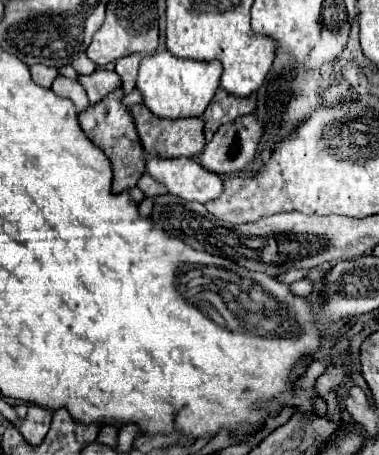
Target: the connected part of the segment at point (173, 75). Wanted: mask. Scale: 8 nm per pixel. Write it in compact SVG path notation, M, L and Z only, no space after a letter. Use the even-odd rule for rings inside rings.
M156 52L140 60L136 88L144 98L144 106L158 118L194 118L200 116L220 84L220 64L218 62L196 62L186 58L176 58L172 54Z

